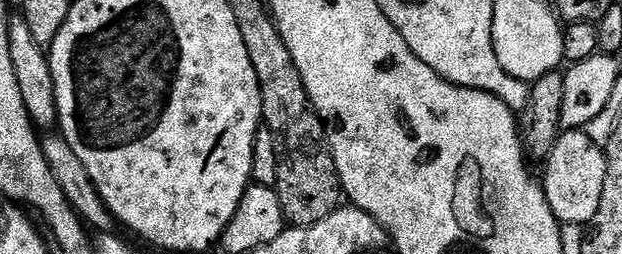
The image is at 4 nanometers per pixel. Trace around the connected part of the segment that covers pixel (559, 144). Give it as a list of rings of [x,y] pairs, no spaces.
[[[563,131],[546,157],[544,167],[546,177],[541,177],[540,183],[559,224],[589,225],[596,210],[600,210],[600,194],[604,194],[606,153],[603,145],[597,144],[589,131]]]

